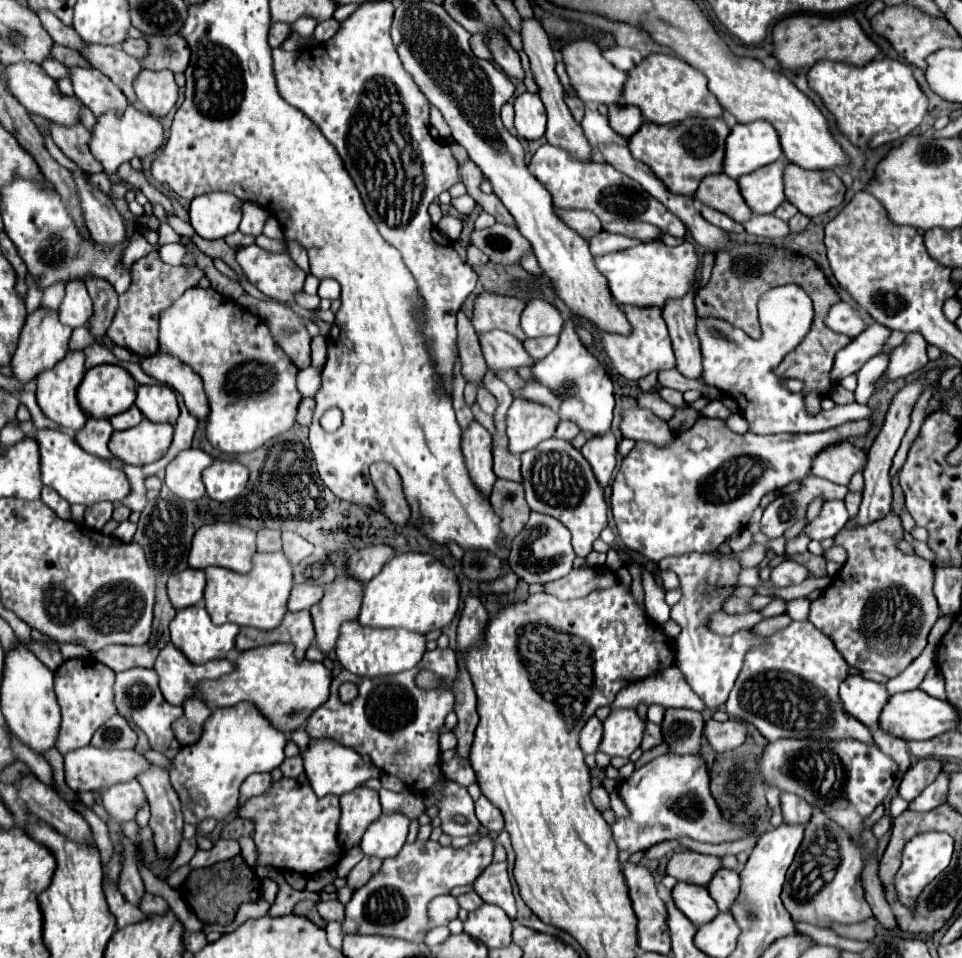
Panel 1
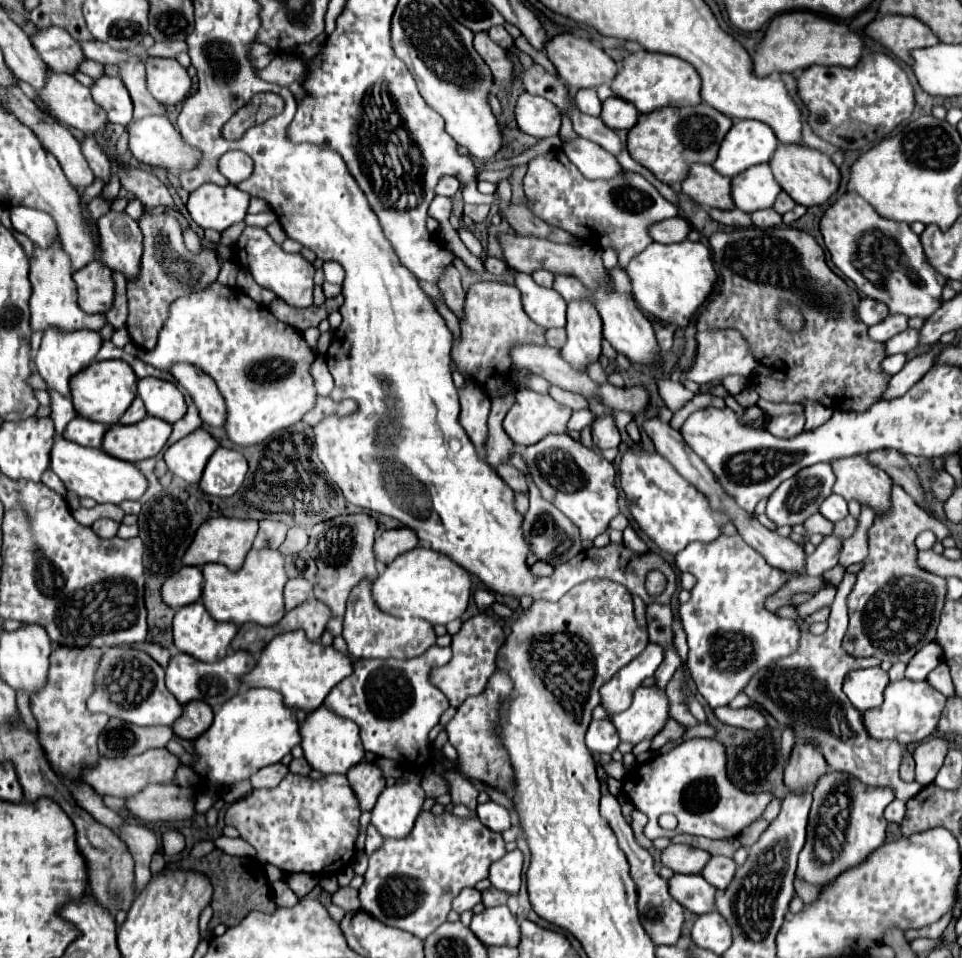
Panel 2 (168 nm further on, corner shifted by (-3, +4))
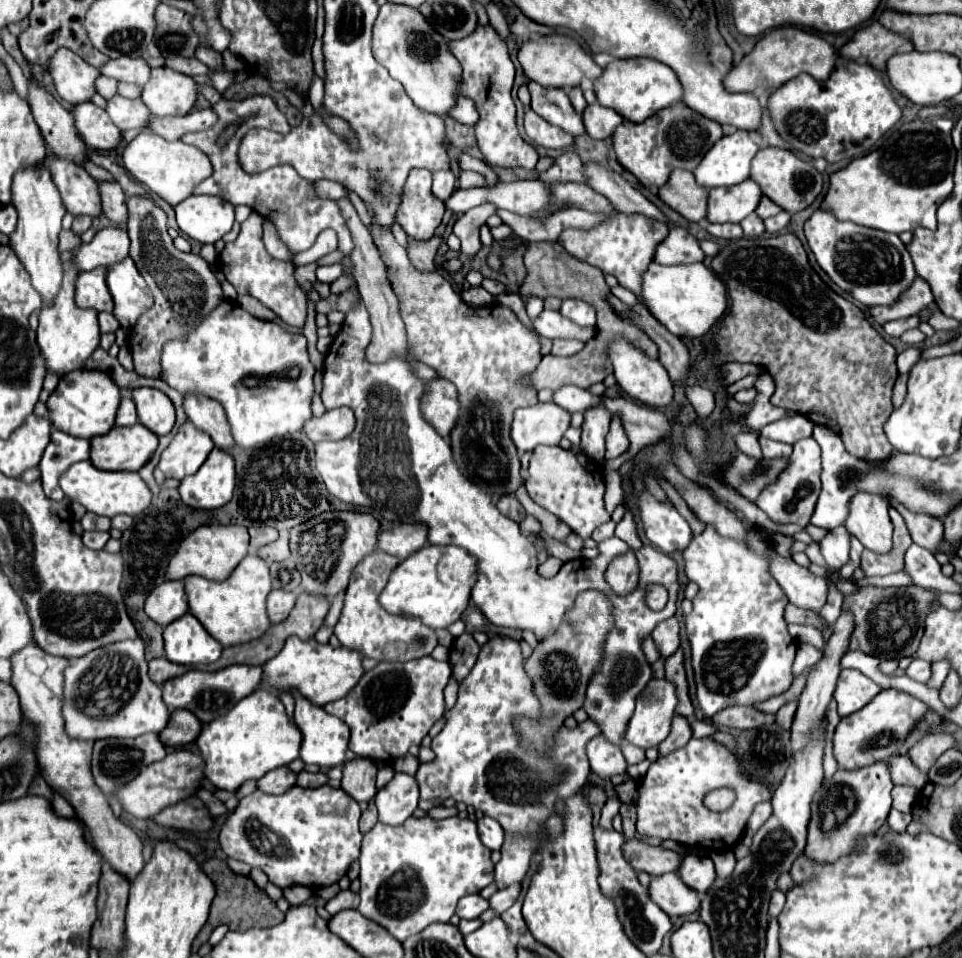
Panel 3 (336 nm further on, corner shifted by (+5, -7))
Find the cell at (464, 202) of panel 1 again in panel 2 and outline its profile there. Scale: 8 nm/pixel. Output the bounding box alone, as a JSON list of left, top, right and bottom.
[463,205,489,223]

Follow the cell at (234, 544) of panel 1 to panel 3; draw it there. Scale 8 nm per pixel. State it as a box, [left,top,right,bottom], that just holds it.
[167,526,249,580]

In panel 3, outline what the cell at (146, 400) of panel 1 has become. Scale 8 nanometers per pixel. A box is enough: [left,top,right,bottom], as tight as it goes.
[133,388,175,436]

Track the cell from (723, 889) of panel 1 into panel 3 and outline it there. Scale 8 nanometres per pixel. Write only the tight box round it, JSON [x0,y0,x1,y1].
[679,854,717,894]

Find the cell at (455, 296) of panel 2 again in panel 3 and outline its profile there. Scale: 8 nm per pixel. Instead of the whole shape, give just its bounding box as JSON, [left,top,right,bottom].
[409,238,441,272]

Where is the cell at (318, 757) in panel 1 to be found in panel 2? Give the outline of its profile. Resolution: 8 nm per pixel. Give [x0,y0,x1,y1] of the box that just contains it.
[301,705,365,775]

